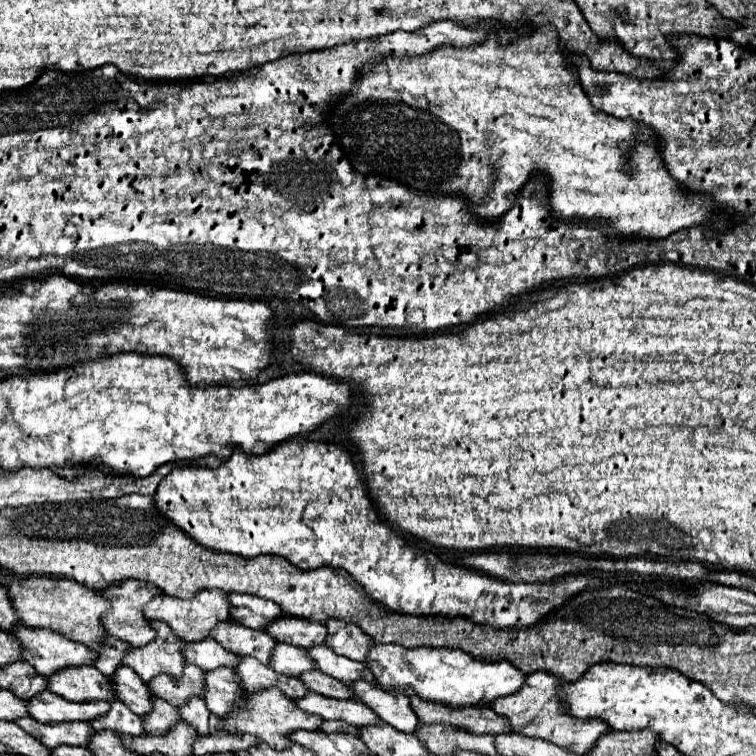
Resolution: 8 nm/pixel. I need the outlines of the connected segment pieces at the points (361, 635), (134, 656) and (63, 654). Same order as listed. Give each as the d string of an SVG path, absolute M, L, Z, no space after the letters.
M329 620L327 624L329 636L327 636L327 646L341 656L347 656L357 662L367 662L367 652L375 644L371 636L367 636L359 626L347 624L341 620Z
M153 620L151 624L157 630L157 638L149 646L129 650L123 658L123 664L131 666L143 678L143 682L149 682L159 674L179 678L185 668L183 640L173 634L165 622Z
M19 626L13 634L25 646L23 658L43 676L65 668L93 666L97 658L95 650L89 650L87 646L71 642L49 630L31 630L27 626Z

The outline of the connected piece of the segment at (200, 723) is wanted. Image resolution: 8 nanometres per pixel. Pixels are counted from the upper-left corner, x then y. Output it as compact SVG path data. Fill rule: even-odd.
M191 698L185 706L179 706L181 718L191 724L199 734L207 734L209 730L209 710L203 702L203 698Z

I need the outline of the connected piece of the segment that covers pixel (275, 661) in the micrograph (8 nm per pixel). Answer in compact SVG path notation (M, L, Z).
M279 644L275 648L275 654L271 656L271 668L285 676L301 676L307 670L315 670L315 662L305 650Z

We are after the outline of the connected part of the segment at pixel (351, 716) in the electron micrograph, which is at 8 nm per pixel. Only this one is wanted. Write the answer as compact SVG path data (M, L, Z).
M309 692L307 698L297 700L297 704L311 714L323 716L323 720L343 720L357 728L373 726L381 722L381 718L373 714L369 706L363 706L361 702L355 702L355 700L335 700L335 698Z

